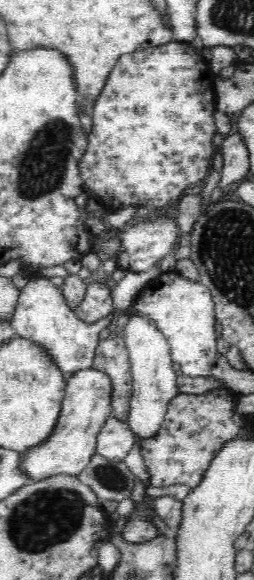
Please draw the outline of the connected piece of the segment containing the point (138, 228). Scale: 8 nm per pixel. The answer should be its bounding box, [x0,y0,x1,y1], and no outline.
[114,219,183,272]

